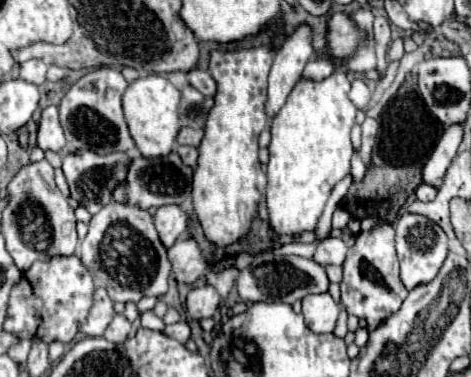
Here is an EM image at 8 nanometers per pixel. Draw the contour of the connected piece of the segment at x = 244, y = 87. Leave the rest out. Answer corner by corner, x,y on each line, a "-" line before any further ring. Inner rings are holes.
264,43
250,49
210,51
208,71
216,81
216,95
204,125
202,143
198,145
200,155
194,171
192,201
206,239
216,245
228,245
246,235
258,211
258,201
266,191
266,177
258,161
258,135
268,123
264,107
274,49
274,43

